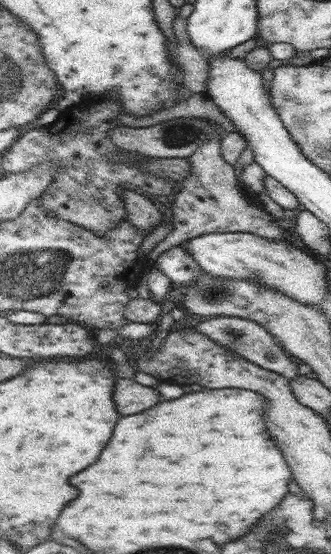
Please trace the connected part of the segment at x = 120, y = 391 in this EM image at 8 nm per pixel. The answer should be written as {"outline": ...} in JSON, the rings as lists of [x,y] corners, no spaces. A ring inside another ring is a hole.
{"outline":[[[117,378],[117,382],[115,382],[113,402],[121,416],[143,412],[143,410],[155,406],[159,400],[161,400],[161,396],[153,388],[133,382],[133,379]]]}

